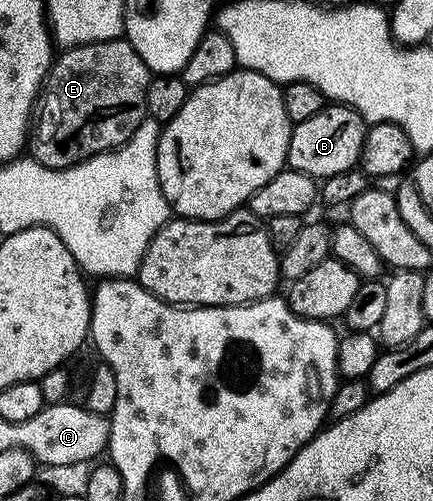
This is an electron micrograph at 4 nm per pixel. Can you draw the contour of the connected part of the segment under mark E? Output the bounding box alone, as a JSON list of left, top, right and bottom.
[27,37,154,172]

